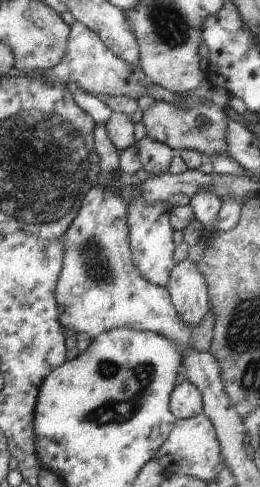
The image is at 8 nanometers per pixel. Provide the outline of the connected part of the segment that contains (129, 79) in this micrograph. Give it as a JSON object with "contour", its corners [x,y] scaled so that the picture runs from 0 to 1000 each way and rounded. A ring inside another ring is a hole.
{"contour":[[[296,41],[273,51],[277,62],[262,84],[262,103],[242,125],[173,148],[162,160],[223,172],[288,170],[323,189],[362,197],[488,197],[542,203],[573,191],[585,162],[535,136],[496,133],[465,115],[419,99],[412,90],[323,47]]]}

